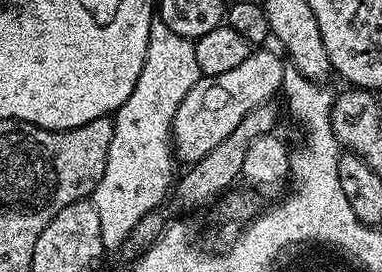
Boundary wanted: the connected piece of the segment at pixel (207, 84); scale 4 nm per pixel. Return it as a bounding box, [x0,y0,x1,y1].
[172,48,283,164]

